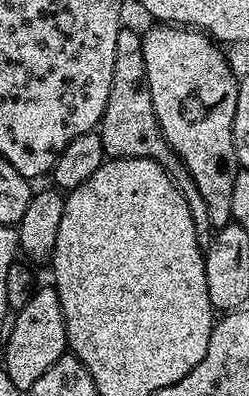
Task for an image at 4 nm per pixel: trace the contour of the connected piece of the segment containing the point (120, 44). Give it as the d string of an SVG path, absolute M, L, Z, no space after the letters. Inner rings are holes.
M124 29L116 37L116 65L112 69L112 89L108 93L108 105L104 105L100 134L109 158L151 159L169 173L184 201L188 201L188 209L196 225L196 241L204 249L209 247L216 229L208 217L208 205L204 205L204 197L200 197L200 189L196 189L196 181L192 181L192 173L188 173L184 161L180 161L172 145L168 145L156 121L156 109L152 109L152 93L146 84L142 35L139 32Z

